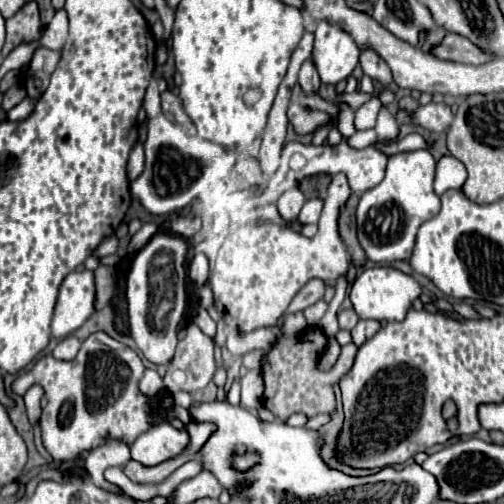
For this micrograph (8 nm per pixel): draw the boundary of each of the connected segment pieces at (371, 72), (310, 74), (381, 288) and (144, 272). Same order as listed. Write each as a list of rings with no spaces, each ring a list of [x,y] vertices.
[[[363,49],[359,63],[361,63],[361,67],[363,67],[363,73],[369,75],[371,79],[379,81],[381,85],[389,85],[389,83],[393,81],[389,65],[387,65],[373,49]]]
[[[307,59],[307,61],[303,63],[303,67],[301,67],[301,71],[299,71],[299,85],[301,85],[301,89],[307,91],[307,93],[313,93],[313,91],[319,89],[321,79],[319,79],[319,73],[317,73],[317,69],[315,69],[313,59]]]
[[[371,267],[365,269],[351,285],[349,299],[353,303],[355,313],[359,319],[377,319],[377,321],[403,321],[407,309],[411,303],[421,295],[419,283],[411,277],[405,275],[403,271],[397,271],[393,267]]]
[[[163,233],[151,237],[151,241],[135,253],[131,273],[127,279],[127,303],[129,303],[129,331],[145,359],[165,365],[177,347],[177,325],[187,307],[185,293],[185,269],[187,241],[179,235]]]

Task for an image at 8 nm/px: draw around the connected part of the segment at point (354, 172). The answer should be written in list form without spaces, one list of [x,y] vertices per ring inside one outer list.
[[[291,141],[283,147],[283,155],[281,155],[281,165],[277,169],[277,173],[271,179],[271,187],[267,189],[267,195],[263,195],[261,205],[265,203],[275,203],[279,199],[281,193],[285,193],[287,189],[293,189],[299,185],[301,179],[311,177],[311,175],[335,175],[335,173],[345,173],[349,179],[349,185],[353,189],[353,193],[365,193],[367,189],[373,189],[375,185],[379,185],[385,177],[385,165],[387,165],[387,155],[377,149],[375,145],[365,147],[365,149],[353,149],[347,141],[341,141],[339,145],[303,145],[299,141]]]

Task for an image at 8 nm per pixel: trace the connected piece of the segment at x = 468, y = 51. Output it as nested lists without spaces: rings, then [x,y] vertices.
[[[447,33],[447,37],[443,37],[443,45],[435,45],[435,49],[431,49],[431,55],[443,61],[455,61],[465,65],[481,65],[491,59],[467,37],[461,37],[457,33]]]

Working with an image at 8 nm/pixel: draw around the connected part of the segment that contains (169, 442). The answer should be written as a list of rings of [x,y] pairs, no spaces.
[[[161,423],[145,431],[131,445],[131,459],[141,465],[159,465],[179,455],[189,443],[187,431],[179,431],[169,423]]]

